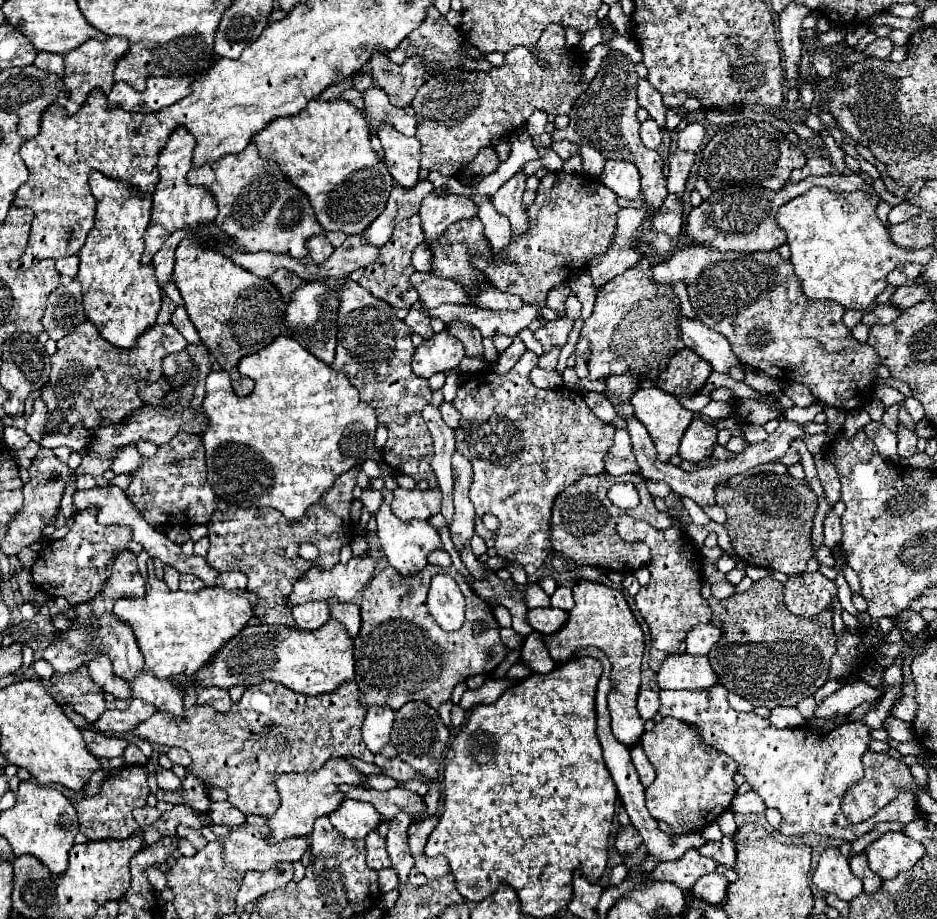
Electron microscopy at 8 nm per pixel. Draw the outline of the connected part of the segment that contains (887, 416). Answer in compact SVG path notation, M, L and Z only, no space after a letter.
M898 405L886 407L884 417L882 417L882 423L884 423L890 431L896 431L896 427L898 427Z

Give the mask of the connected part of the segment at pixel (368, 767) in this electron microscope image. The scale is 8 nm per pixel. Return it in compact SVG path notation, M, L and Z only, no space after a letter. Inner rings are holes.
M345 757L344 759L356 767L360 773L364 773L364 775L378 775L378 773L382 773L382 771L380 771L378 767L374 767L372 763L366 763L354 757Z

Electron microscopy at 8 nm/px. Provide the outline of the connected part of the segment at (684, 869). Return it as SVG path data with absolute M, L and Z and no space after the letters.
M688 849L688 853L684 853L682 859L658 865L652 871L652 877L660 881L672 881L684 893L688 893L702 875L716 871L716 867L718 867L716 861L700 855L698 849Z

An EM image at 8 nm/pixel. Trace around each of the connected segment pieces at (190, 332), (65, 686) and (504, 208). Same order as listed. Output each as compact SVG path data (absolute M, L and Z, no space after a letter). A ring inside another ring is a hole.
M178 305L178 307L174 309L174 313L172 313L172 325L184 335L184 339L186 339L188 343L200 343L198 331L196 331L196 327L192 325L192 321L190 321L190 317L188 317L188 313L186 313L186 309L184 309L182 305Z
M78 667L66 677L50 679L50 685L58 699L72 705L76 713L88 719L88 723L94 723L106 709L104 691L88 677L86 667Z
M518 171L492 195L492 203L496 211L510 219L512 233L516 235L520 235L524 227L528 227L526 205L522 203L522 193L526 191L526 177L528 175L524 171Z

